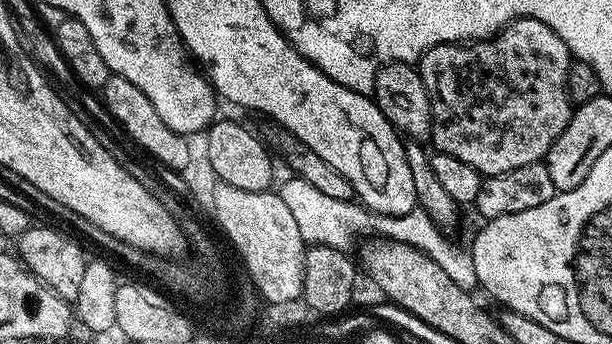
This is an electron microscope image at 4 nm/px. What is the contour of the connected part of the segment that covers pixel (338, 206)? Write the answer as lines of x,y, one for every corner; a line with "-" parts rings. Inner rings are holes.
289,176
281,186
278,185
277,191
285,206
291,211
293,219
296,220
304,243
308,245
327,245
339,251
348,251
357,236
369,233
377,222
378,232
385,235
382,237
418,249
419,252
430,257
435,264
441,266
441,270
445,271
446,276
459,288
471,292
478,287
476,267
473,265
470,249
456,247
441,234
442,229
430,216
419,208
407,215
376,216
360,203
326,197
321,190
317,190
315,186
310,186
309,182
296,176

